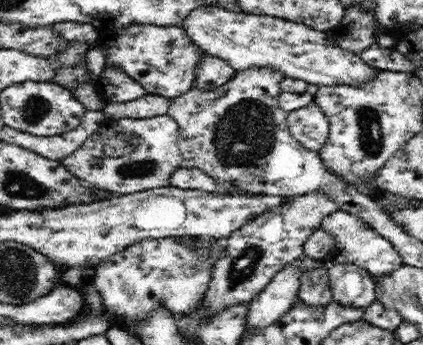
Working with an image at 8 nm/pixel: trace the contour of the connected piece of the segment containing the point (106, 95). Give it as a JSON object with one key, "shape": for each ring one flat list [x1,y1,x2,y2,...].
{"shape":[[106,62,101,72,96,87,104,102,129,102,147,94,145,88,117,62]]}

